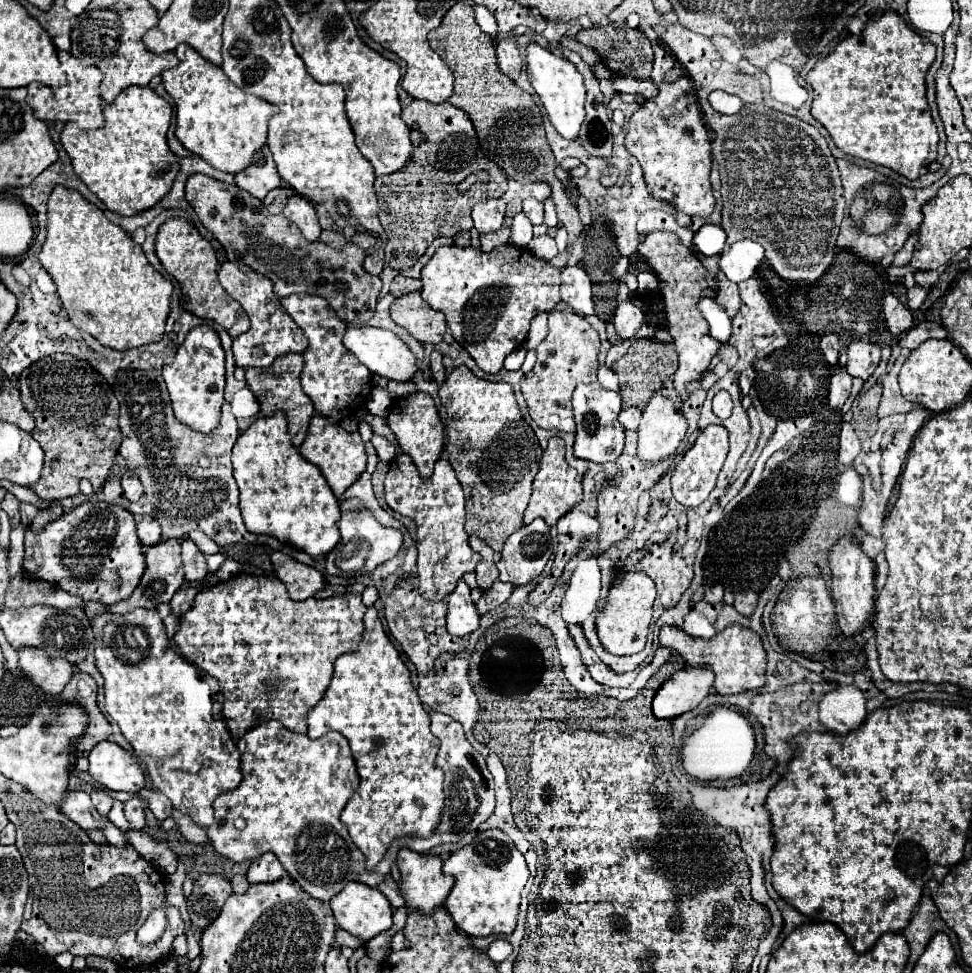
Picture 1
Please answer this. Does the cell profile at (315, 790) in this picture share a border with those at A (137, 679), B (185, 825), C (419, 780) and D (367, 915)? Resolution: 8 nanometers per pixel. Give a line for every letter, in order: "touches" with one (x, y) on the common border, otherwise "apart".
A: touches (226, 791)
B: touches (207, 835)
C: touches (350, 797)
D: touches (349, 882)

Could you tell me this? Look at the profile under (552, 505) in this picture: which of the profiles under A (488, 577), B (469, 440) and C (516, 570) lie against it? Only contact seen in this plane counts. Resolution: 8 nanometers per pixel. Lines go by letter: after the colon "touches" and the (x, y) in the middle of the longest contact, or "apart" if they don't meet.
A: apart
B: touches (531, 487)
C: touches (540, 518)

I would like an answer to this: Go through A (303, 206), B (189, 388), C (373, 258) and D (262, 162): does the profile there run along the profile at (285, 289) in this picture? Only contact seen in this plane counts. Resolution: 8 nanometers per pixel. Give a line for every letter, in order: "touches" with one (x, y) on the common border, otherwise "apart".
A: touches (298, 228)
B: apart
C: touches (366, 270)
D: touches (247, 191)

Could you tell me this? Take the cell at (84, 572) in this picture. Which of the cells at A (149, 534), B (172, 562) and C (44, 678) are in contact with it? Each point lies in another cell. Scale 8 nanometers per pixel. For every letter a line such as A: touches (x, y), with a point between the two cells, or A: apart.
A: touches (138, 536)
B: touches (138, 583)
C: apart

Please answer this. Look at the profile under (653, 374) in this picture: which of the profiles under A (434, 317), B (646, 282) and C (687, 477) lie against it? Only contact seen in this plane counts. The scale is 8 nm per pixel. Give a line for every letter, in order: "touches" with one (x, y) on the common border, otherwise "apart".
A: apart
B: apart
C: apart

